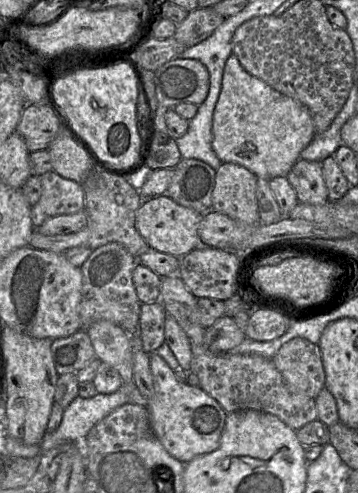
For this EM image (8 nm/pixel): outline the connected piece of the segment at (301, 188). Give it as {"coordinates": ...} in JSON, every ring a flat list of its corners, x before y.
{"coordinates":[[299,158,286,178,295,190,299,202,321,205,328,201,328,191,320,162]]}

